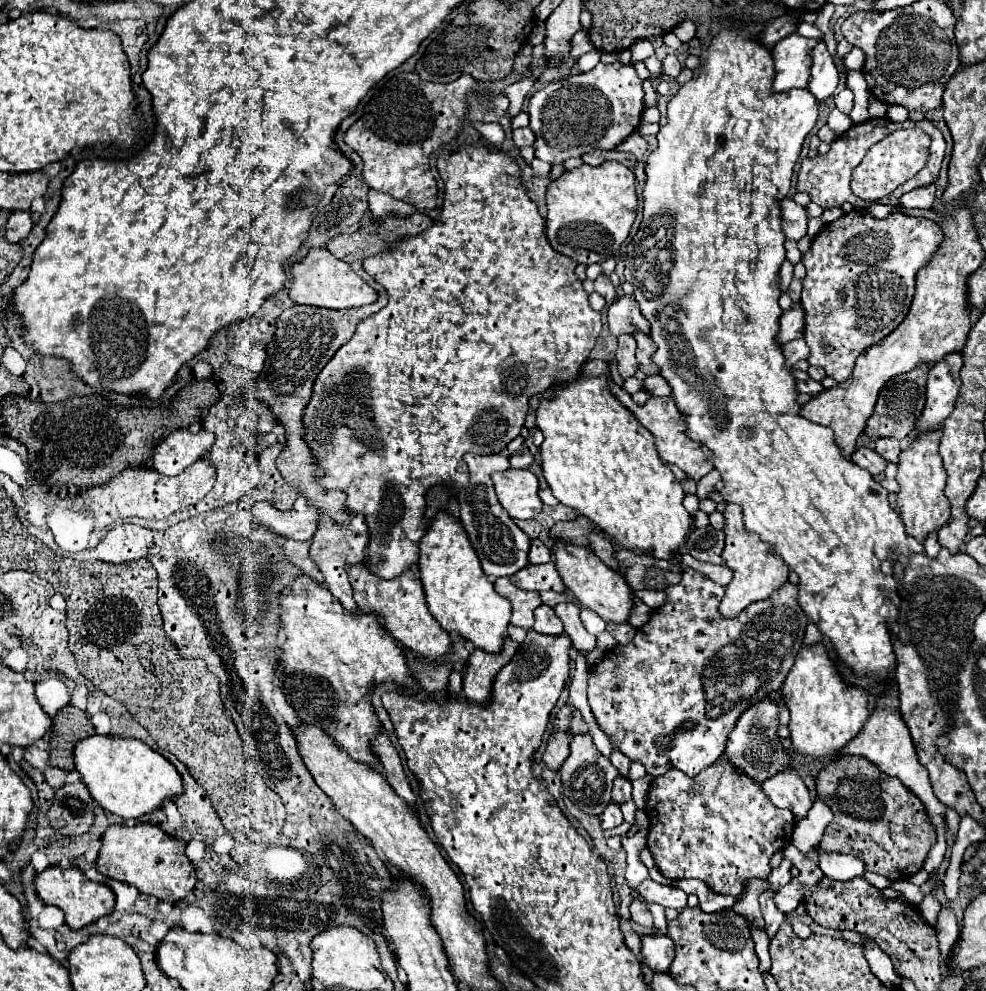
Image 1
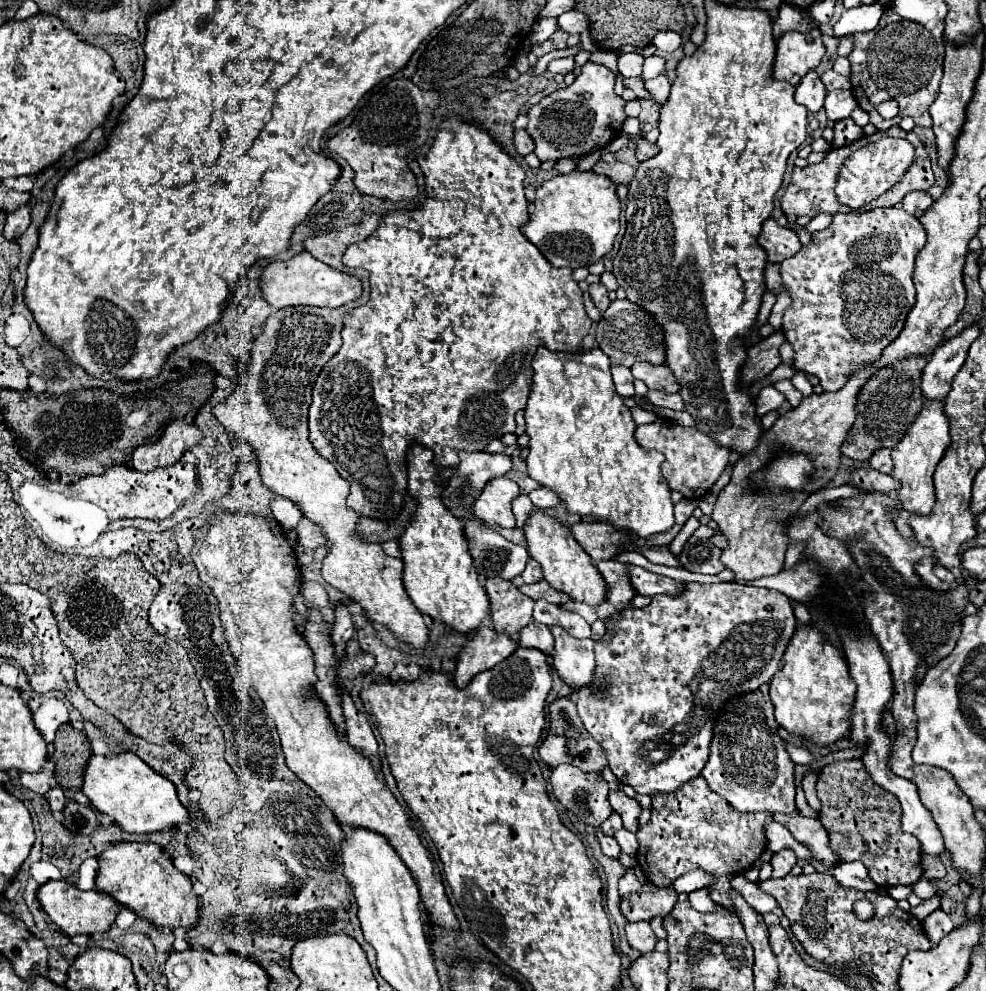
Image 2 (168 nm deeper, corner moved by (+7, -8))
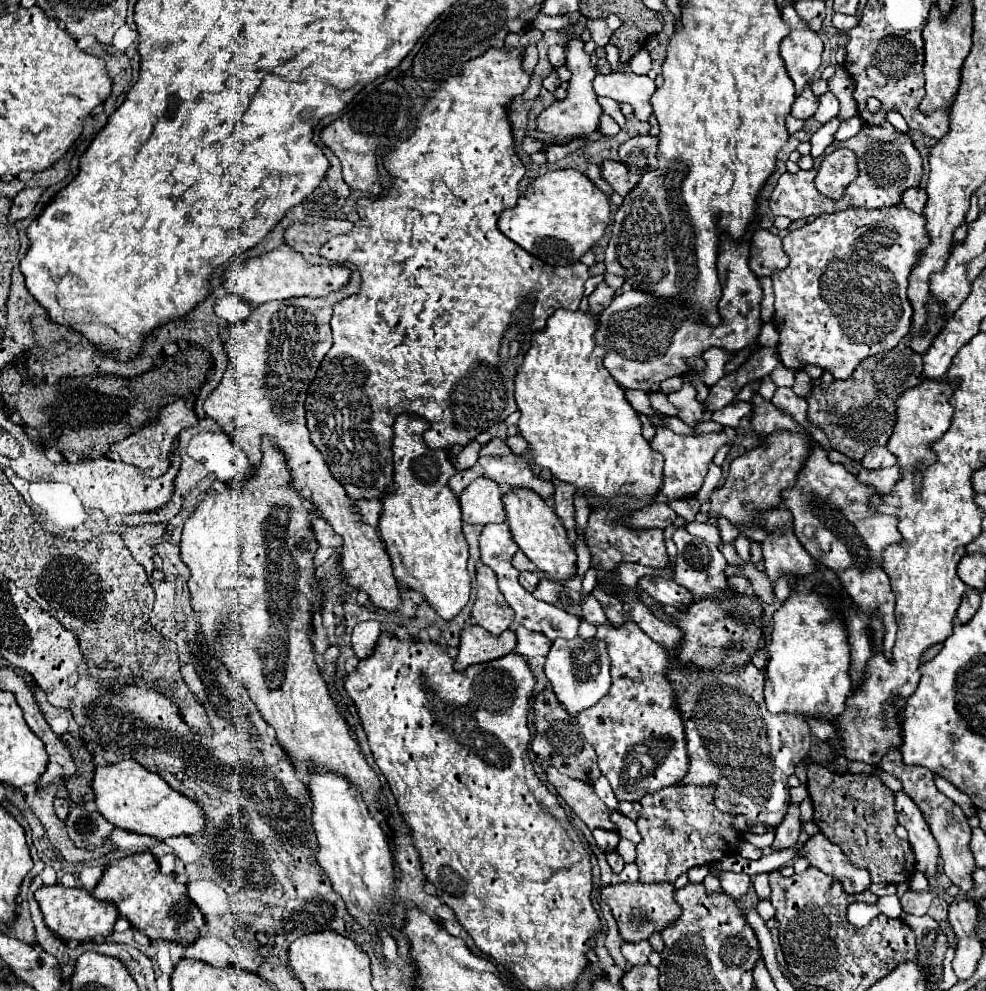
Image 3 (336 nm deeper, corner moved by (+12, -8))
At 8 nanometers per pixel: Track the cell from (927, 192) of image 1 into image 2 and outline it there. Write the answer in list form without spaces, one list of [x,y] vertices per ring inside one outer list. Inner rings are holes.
[[[911,192],[901,202],[903,210],[909,212],[909,214],[913,214],[915,218],[919,218],[931,204],[933,204],[933,198],[927,192]]]

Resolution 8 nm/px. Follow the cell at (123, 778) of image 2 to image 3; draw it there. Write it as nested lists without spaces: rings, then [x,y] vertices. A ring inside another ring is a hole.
[[[122,760],[108,766],[96,766],[94,780],[94,802],[98,806],[98,812],[114,826],[146,834],[156,840],[166,840],[170,836],[192,836],[204,828],[204,816],[196,802],[186,800],[182,794],[172,790],[158,774],[148,772],[144,766],[140,766],[134,760]]]

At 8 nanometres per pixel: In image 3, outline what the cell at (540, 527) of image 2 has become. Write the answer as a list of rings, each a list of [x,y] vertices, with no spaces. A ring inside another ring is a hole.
[[[516,488],[514,492],[504,494],[504,510],[514,542],[528,556],[528,560],[534,562],[538,570],[546,574],[546,578],[566,582],[576,576],[576,552],[574,546],[568,542],[562,520],[556,516],[552,504],[548,504],[528,488]]]

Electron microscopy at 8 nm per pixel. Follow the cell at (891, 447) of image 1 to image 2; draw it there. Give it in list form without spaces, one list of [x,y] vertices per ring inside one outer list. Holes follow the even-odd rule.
[[[881,448],[877,450],[871,458],[869,458],[869,466],[883,472],[883,474],[891,474],[893,470],[893,460],[891,460],[891,450],[887,448]]]

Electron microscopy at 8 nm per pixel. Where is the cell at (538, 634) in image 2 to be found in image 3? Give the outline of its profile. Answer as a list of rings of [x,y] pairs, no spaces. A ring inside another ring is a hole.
[[[522,626],[516,628],[516,636],[518,636],[518,644],[516,644],[516,652],[532,658],[532,656],[546,656],[550,650],[550,640],[534,630],[526,630]]]

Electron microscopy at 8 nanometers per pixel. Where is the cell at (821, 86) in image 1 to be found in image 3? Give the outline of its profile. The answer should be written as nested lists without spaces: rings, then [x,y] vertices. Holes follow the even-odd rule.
[[[806,86],[804,92],[800,96],[796,96],[794,104],[792,104],[792,116],[800,118],[800,120],[808,120],[818,108],[818,98],[814,96],[812,88]]]

